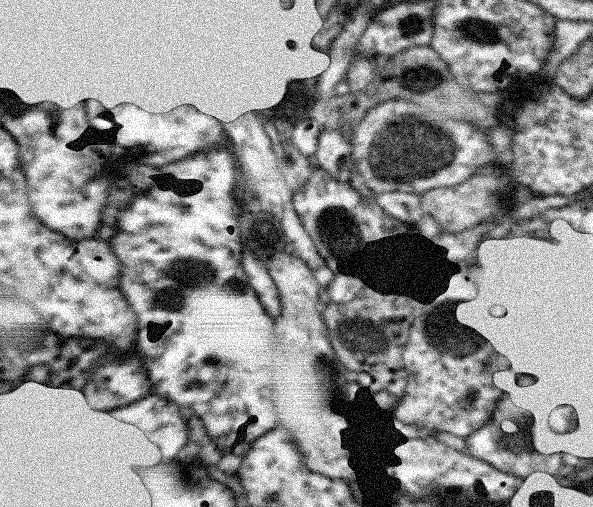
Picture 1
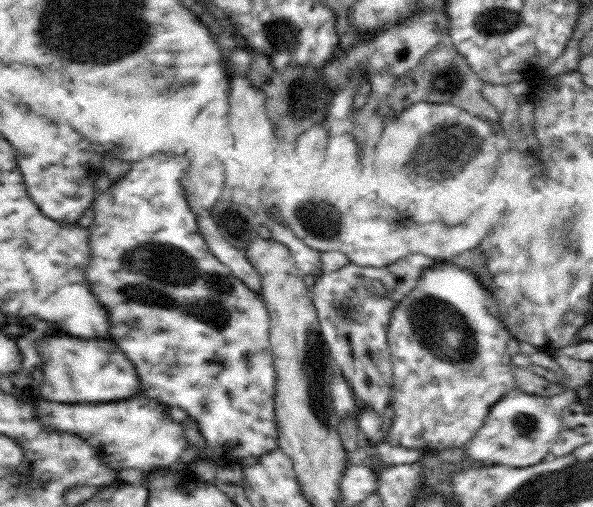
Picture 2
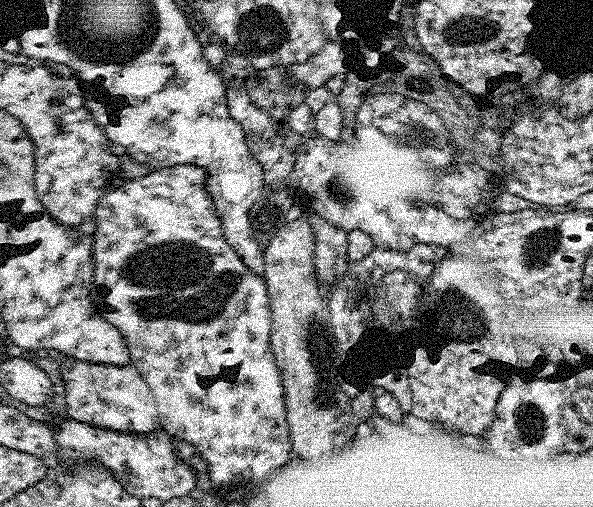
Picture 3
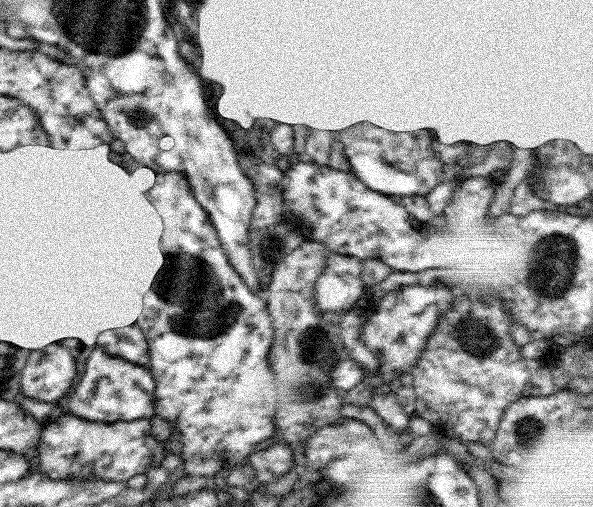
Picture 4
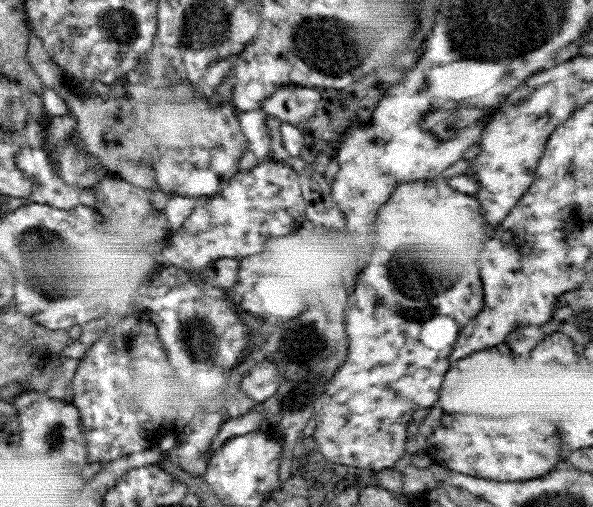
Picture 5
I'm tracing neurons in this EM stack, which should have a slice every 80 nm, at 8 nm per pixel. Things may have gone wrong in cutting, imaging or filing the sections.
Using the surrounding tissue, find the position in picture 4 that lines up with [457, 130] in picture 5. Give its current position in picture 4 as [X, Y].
[129, 123]

